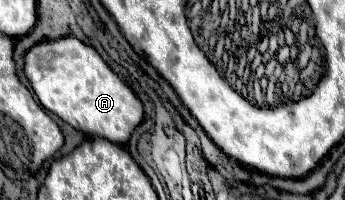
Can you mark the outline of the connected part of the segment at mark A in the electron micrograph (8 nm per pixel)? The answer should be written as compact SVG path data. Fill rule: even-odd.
M74 36L34 44L24 56L24 76L30 80L34 94L46 110L88 136L126 144L134 128L144 118L142 102L134 92L118 78L116 72L110 70L92 46Z

